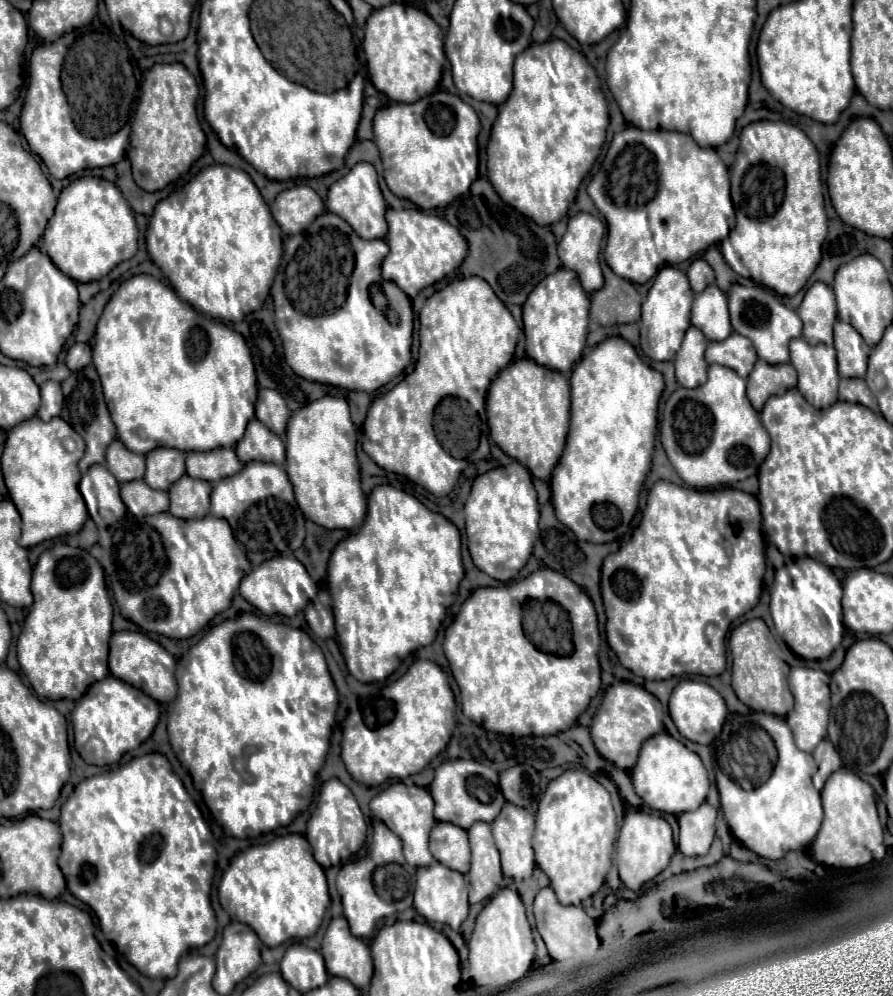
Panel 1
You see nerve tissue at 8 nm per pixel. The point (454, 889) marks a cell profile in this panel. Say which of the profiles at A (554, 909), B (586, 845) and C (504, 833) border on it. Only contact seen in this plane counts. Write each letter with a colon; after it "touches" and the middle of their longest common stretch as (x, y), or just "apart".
A: apart
B: apart
C: apart

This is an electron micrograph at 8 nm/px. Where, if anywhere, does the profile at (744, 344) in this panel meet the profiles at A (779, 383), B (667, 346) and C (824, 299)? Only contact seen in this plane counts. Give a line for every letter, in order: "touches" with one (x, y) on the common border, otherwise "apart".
A: touches (752, 369)
B: apart
C: apart

